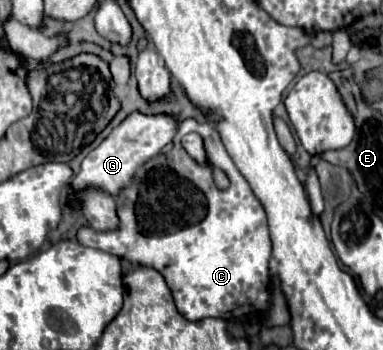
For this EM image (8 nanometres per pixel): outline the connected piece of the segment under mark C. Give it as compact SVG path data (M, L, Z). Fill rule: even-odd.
M185 120L173 138L173 144L175 146L169 152L169 160L167 156L159 154L151 162L153 168L145 172L145 176L135 176L133 184L129 188L123 188L121 194L117 196L117 214L121 220L119 230L97 232L93 228L81 228L77 232L79 242L83 246L111 252L119 258L129 260L131 264L141 264L159 270L173 292L177 310L187 320L201 320L207 316L217 316L223 320L233 320L233 318L243 320L249 316L263 314L263 310L269 306L269 256L271 256L271 238L269 238L265 210L251 192L247 180L241 176L241 172L225 152L213 122L199 124L195 120ZM189 132L197 132L203 136L209 158L207 166L199 166L181 148L181 138ZM213 166L221 168L231 180L231 186L227 190L219 190L215 186L211 174Z

